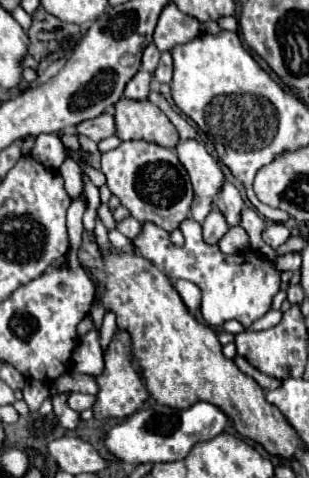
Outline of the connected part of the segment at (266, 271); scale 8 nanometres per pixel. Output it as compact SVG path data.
M191 217L181 221L179 229L185 237L183 247L171 245L169 233L149 223L145 223L143 233L133 241L133 245L141 257L151 259L169 279L189 279L199 285L203 293L201 315L209 325L223 325L229 319L237 319L247 329L255 319L263 317L271 309L273 297L281 289L279 271L273 261L265 261L255 251L245 251L241 255L233 255L243 257L233 263L233 257L225 257L217 245L207 245L203 241L201 225Z

